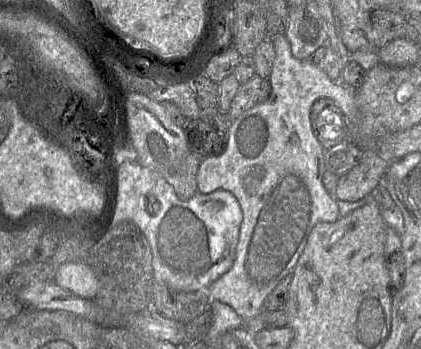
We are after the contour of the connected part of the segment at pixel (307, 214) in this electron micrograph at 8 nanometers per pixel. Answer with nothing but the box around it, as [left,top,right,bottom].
[197,34,357,321]

